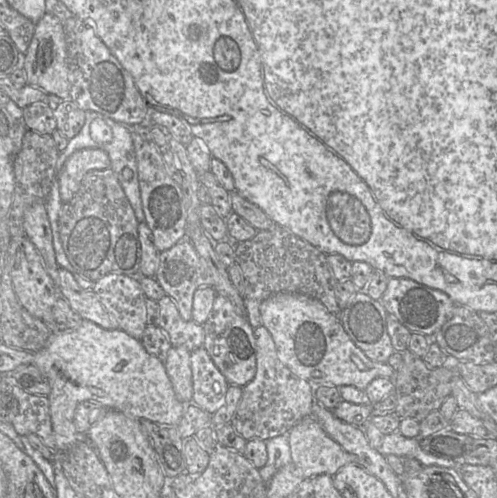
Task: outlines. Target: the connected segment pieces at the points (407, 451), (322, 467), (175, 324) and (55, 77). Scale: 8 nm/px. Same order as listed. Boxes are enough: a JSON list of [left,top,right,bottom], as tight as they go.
[[378,431,459,469],[288,417,357,478],[157,295,203,351],[24,12,70,100]]

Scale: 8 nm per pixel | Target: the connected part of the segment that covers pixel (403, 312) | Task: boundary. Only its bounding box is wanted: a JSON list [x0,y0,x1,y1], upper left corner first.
[381,278,455,338]

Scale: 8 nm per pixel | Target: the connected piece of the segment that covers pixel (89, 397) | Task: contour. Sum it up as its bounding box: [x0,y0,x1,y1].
[32,320,185,451]

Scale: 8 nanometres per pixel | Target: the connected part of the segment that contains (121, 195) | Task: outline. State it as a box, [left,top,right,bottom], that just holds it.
[59,169,145,281]

